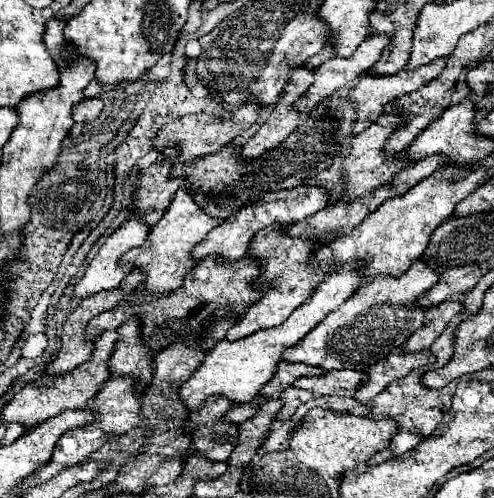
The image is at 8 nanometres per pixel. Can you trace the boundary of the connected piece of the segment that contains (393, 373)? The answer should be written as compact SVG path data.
M421 350L413 354L399 352L393 356L387 356L385 360L379 360L373 368L369 368L369 380L357 390L355 398L359 400L359 404L367 404L373 396L383 392L393 380L405 378L413 368L433 364L435 360L437 358L429 350Z

